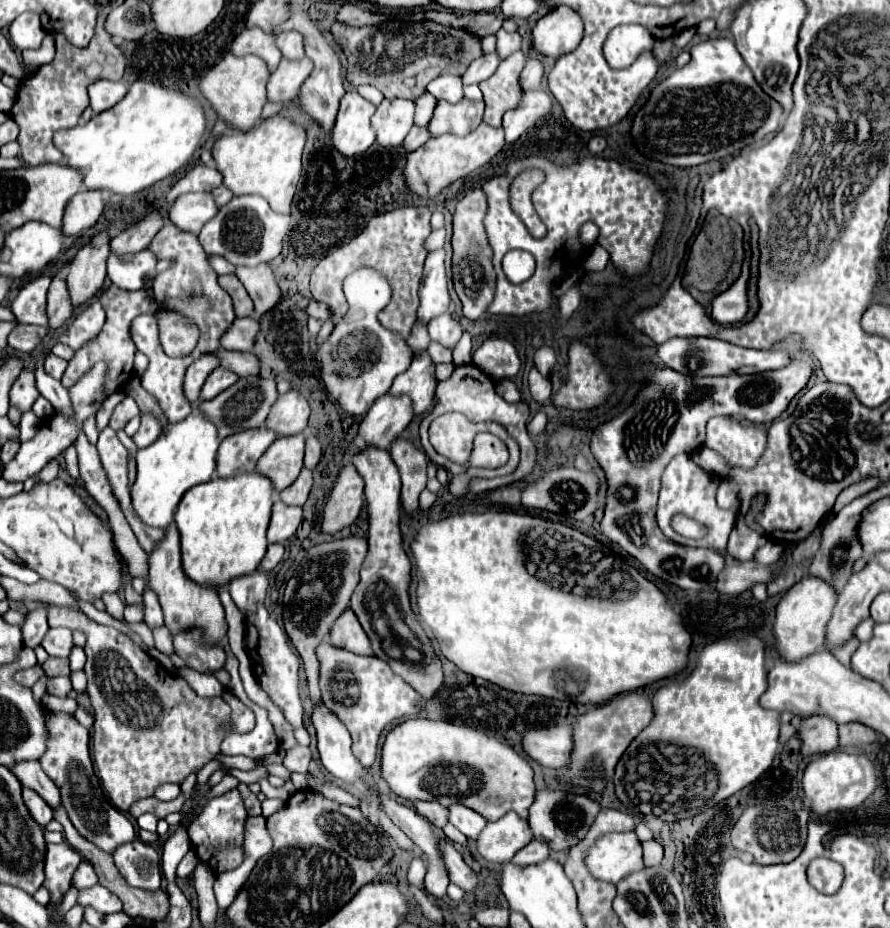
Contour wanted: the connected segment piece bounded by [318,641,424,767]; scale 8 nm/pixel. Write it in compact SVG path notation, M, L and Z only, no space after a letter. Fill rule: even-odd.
M330 643L318 647L320 691L324 705L346 725L352 735L352 749L364 767L372 767L378 753L378 739L384 727L398 719L408 719L422 711L424 699L398 677L386 661L378 657L358 657L346 649L334 649Z

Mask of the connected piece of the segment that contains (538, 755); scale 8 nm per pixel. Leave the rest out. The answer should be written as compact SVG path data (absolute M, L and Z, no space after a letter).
M554 725L548 729L534 729L524 735L524 751L544 767L564 769L570 763L574 749L572 727Z

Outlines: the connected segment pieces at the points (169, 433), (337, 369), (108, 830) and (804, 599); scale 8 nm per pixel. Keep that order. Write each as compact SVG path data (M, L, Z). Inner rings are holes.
M194 407L186 419L168 425L152 445L140 449L136 457L138 475L136 483L132 485L132 503L140 519L152 527L168 527L174 521L182 495L190 487L212 479L216 471L218 445L218 427L198 407Z
M366 265L358 267L344 279L344 295L350 309L320 345L318 361L322 363L322 381L328 393L350 415L364 415L378 397L390 391L396 375L410 367L414 353L402 335L384 329L376 319L382 305L390 301L390 283L380 271Z
M50 711L50 745L46 751L46 757L42 757L40 765L46 771L46 775L58 785L62 795L62 807L66 809L72 825L76 831L94 843L98 849L104 849L108 855L114 855L114 851L120 845L132 843L136 839L134 825L128 821L128 817L114 809L110 801L106 799L98 777L92 769L92 759L88 751L90 731L84 729L72 715L68 713L54 713Z
M804 575L796 585L792 585L782 601L776 607L776 621L774 621L774 649L778 649L778 653L782 653L782 657L790 657L792 659L802 659L810 653L814 653L814 649L820 649L824 645L826 639L826 625L832 617L834 605L838 601L838 591L826 583L820 577L814 575Z

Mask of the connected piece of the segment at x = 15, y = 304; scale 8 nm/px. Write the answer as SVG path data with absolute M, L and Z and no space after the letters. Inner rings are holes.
M40 275L20 289L16 299L12 301L12 313L16 315L18 323L32 323L48 329L48 315L46 315L48 287L50 277Z

